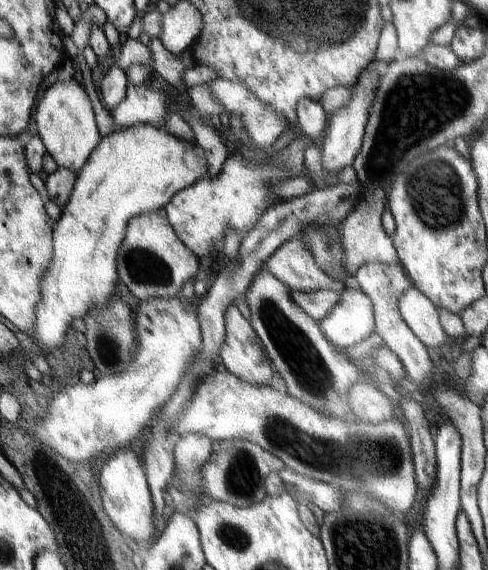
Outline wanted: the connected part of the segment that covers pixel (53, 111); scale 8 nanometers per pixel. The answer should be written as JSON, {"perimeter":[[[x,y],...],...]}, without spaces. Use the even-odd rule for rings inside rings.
{"perimeter":[[[79,77],[68,81],[58,79],[46,88],[36,106],[35,116],[38,135],[47,153],[59,167],[78,172],[102,138],[94,119],[92,103]]]}

